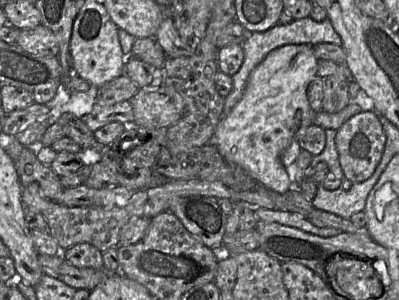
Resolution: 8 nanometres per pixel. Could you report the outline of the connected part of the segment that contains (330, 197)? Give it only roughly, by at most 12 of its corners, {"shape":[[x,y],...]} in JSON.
{"shape":[[383,171],[335,190],[319,185],[313,207],[349,220],[364,211]]}

